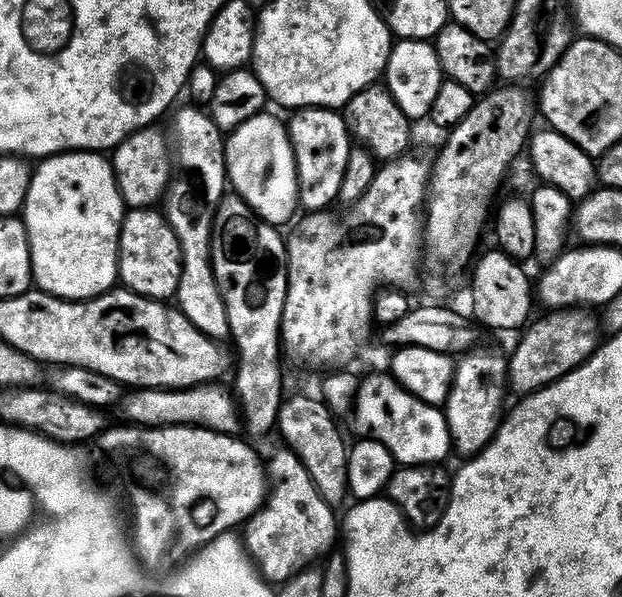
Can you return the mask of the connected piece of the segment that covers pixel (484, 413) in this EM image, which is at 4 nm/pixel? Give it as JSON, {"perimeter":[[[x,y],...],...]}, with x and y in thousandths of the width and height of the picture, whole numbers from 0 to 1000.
{"perimeter":[[[770,586],[736,605],[728,630],[728,650],[722,655],[722,672],[712,682],[712,692],[722,712],[722,727],[728,732],[727,752],[746,764],[765,764],[791,740],[809,705],[805,678],[815,660],[818,610],[814,595],[786,586]]]}

